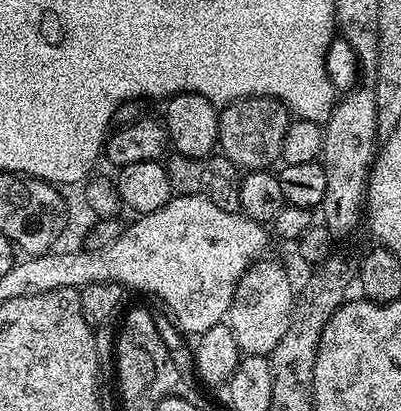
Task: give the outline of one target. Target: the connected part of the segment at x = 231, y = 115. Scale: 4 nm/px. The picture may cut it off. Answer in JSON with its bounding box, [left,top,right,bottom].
[217,95,290,172]

